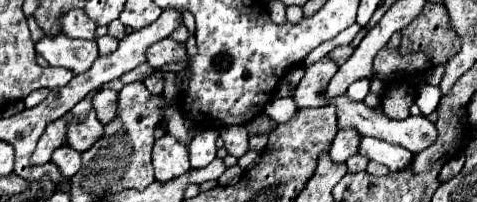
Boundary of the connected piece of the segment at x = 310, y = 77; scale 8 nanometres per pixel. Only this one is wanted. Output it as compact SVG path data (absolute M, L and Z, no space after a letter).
M323 57L317 63L313 63L311 67L307 67L303 79L299 81L299 85L293 91L295 105L299 109L325 105L325 87L337 69L339 67L329 57Z

